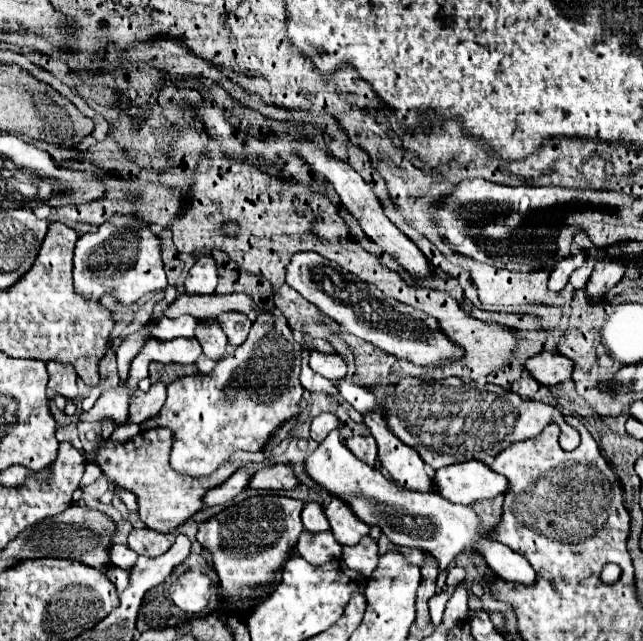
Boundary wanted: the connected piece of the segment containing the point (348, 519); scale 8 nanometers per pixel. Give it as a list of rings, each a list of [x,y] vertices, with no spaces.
[[[326,496],[322,506],[324,516],[330,522],[330,530],[340,546],[356,546],[370,532],[366,524],[358,522],[358,518],[350,514],[350,508],[344,502],[338,502],[338,498]]]

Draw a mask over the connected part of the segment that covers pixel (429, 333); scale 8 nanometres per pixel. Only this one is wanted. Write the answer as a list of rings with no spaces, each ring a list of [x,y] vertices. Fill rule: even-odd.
[[[310,252],[296,254],[288,266],[286,282],[296,292],[300,292],[308,302],[318,306],[324,314],[328,314],[332,320],[344,326],[350,334],[378,346],[380,350],[392,356],[410,360],[418,366],[448,364],[456,358],[462,358],[458,346],[442,338],[442,332],[434,318],[426,314],[418,314],[414,308],[402,306],[400,302],[386,298],[378,288],[336,268],[332,262],[326,262],[322,256],[318,256],[318,262],[314,262],[314,254]]]

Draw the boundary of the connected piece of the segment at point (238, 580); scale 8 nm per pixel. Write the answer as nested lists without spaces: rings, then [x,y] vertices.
[[[250,496],[248,500],[232,504],[214,518],[200,524],[196,540],[212,554],[212,564],[220,578],[222,594],[232,600],[232,604],[242,614],[248,614],[266,598],[270,598],[270,594],[242,596],[240,588],[274,582],[276,572],[282,570],[290,560],[290,552],[304,532],[300,520],[302,506],[304,502],[286,496]]]

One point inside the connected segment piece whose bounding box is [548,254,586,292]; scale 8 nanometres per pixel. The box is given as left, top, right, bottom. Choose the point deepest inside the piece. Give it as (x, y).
(559, 276)

